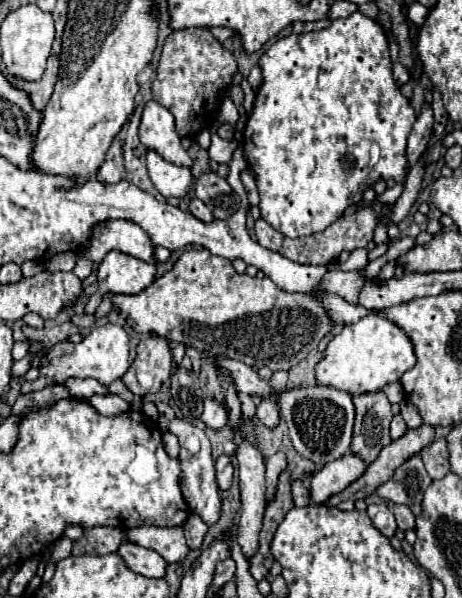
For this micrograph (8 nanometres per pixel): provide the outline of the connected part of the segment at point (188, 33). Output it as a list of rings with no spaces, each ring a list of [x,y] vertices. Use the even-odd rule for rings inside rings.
[[[183,28],[175,30],[163,46],[161,60],[157,66],[157,80],[153,82],[153,100],[161,106],[165,106],[175,116],[175,126],[181,136],[195,136],[201,130],[209,128],[219,112],[221,104],[221,92],[231,82],[231,78],[237,72],[237,62],[229,50],[225,50],[207,28]]]

